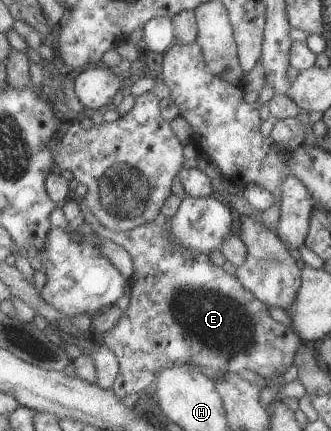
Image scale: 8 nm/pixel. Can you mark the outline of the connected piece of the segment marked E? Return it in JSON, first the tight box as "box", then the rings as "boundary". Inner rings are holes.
{"box":[79,198,304,399],"boundary":[[[79,198],[84,219],[103,239],[111,239],[126,248],[134,260],[134,273],[129,280],[130,303],[124,310],[119,324],[112,331],[102,334],[103,342],[115,351],[121,370],[115,379],[113,390],[120,399],[127,394],[146,389],[156,382],[158,371],[174,365],[195,365],[213,368],[227,373],[239,373],[247,368],[258,375],[282,374],[295,363],[295,354],[304,346],[302,338],[291,326],[275,321],[267,312],[267,303],[259,300],[236,275],[229,274],[223,266],[217,266],[208,254],[183,246],[170,237],[170,219],[162,212],[152,221],[130,231],[114,231],[105,226],[92,211],[84,198]]]}

